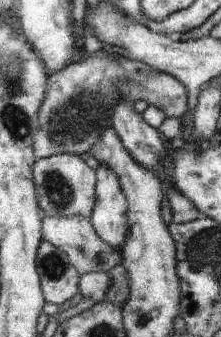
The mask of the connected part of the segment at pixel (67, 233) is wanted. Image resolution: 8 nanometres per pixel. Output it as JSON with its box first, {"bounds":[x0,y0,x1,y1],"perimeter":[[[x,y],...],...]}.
{"bounds":[41,215,122,275],"perimeter":[[[81,215],[73,217],[48,217],[44,216],[41,221],[41,237],[49,241],[51,245],[57,247],[67,255],[71,265],[79,275],[87,273],[104,272],[108,273],[122,263],[122,256],[118,251],[113,251],[91,226],[90,219],[85,219]]]}

